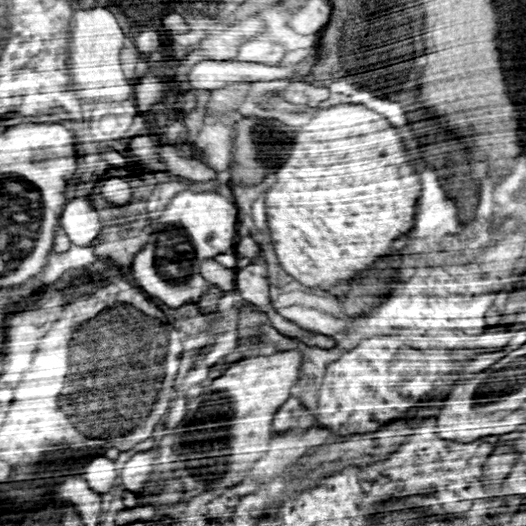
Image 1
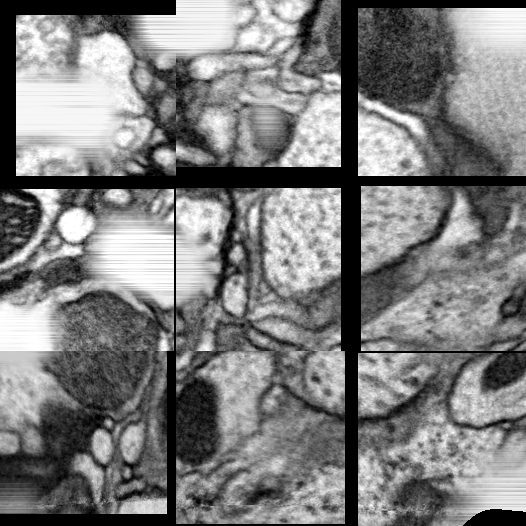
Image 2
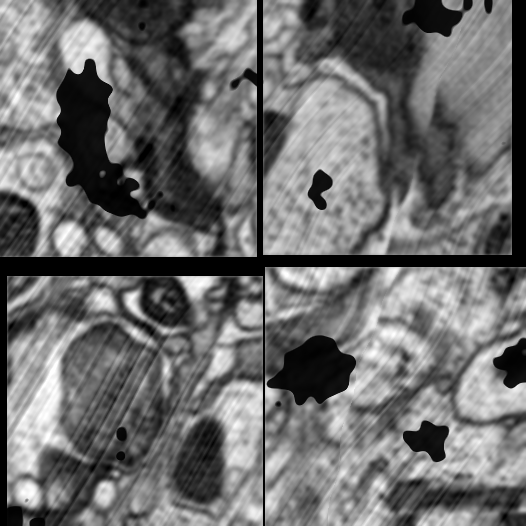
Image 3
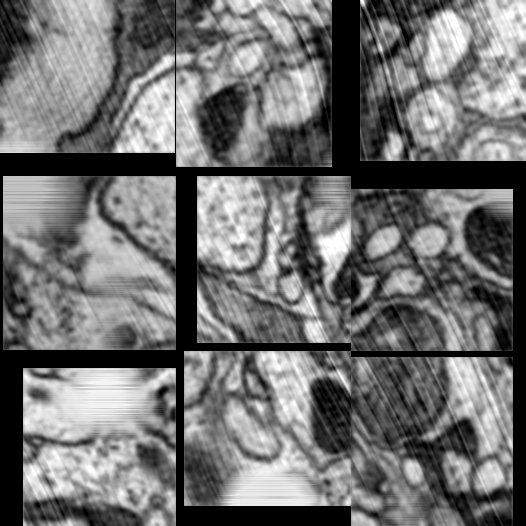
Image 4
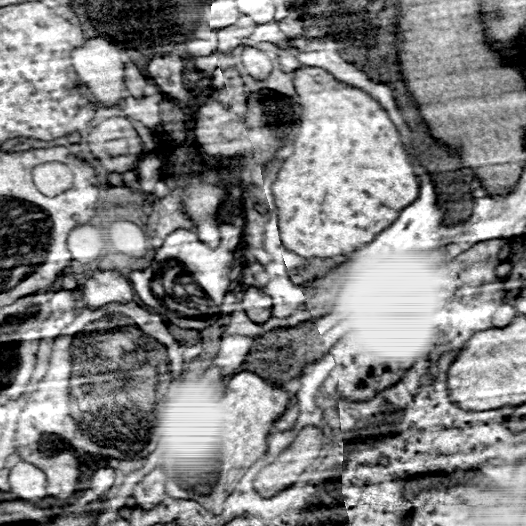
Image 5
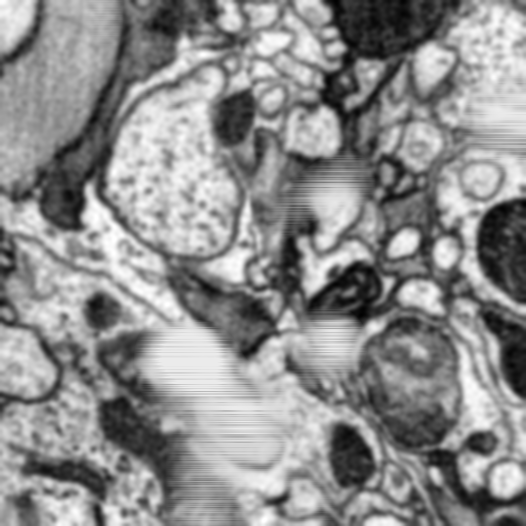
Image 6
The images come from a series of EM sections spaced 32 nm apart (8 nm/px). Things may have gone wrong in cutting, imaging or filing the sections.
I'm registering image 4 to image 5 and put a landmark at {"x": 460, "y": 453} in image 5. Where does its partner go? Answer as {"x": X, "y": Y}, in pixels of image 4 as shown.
{"x": 80, "y": 480}

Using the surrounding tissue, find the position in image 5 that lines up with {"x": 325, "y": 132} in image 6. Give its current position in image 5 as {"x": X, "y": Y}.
{"x": 213, "y": 125}

